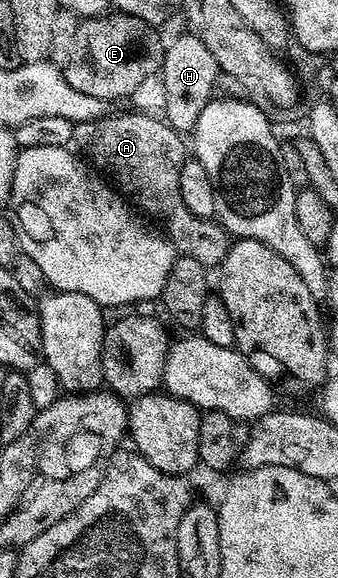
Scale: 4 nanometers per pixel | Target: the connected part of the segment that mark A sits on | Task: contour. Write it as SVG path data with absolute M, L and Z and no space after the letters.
M116 110L96 121L75 125L72 138L79 155L97 173L107 177L141 213L149 212L153 221L164 223L163 231L179 255L202 262L209 270L224 261L230 243L224 225L207 216L192 214L186 202L182 202L178 174L186 159L186 140L181 133L175 132L163 119L155 120L144 112Z

